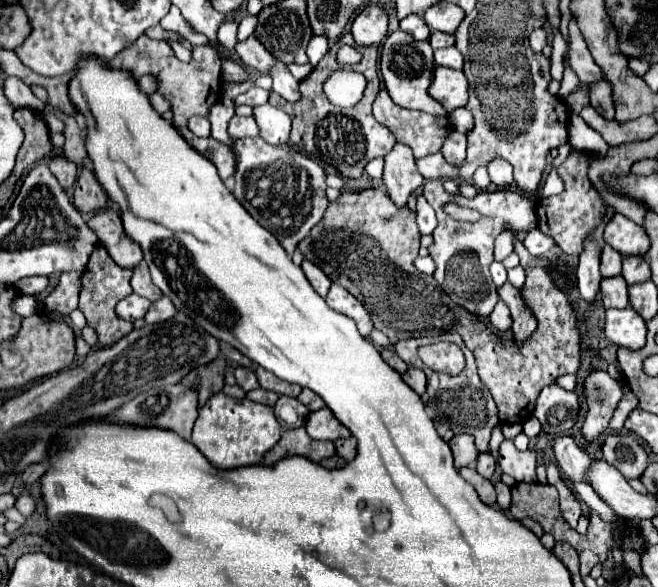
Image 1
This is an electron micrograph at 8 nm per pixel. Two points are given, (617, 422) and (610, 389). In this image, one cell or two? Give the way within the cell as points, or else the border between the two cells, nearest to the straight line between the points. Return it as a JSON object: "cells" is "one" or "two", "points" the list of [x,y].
{"cells":"two","points":[[609,430],[609,424],[612,420],[614,411],[616,410],[616,407],[618,407],[618,403],[620,403],[620,401],[624,398],[624,384]]}

